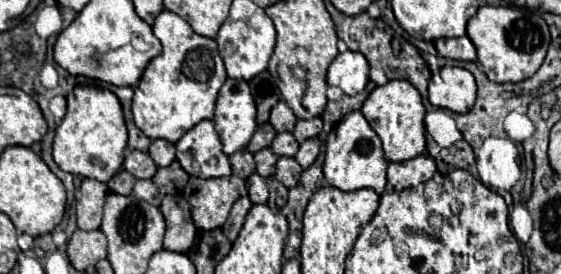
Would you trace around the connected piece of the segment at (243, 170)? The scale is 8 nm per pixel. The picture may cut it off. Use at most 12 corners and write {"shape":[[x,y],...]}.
{"shape":[[247,149],[229,155],[233,175],[247,179],[255,171]]}

